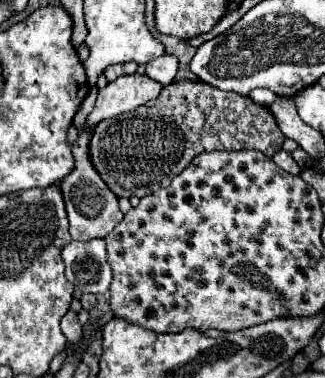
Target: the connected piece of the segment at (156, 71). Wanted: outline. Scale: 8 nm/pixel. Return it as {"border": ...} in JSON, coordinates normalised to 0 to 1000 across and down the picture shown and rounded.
{"border":[[[498,146],[498,151],[480,151],[462,167],[449,167],[449,198],[468,204],[474,214],[486,214],[498,230],[511,230],[535,214],[542,188],[548,188],[548,156],[529,146]]]}

